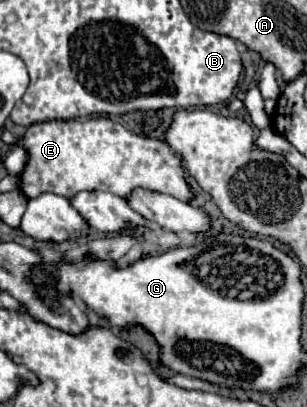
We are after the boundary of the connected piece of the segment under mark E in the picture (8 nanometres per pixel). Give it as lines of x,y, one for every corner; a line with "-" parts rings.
97,117
97,119
69,119
69,121
35,123
27,129
21,145
29,155
27,165
23,173
19,175
21,193
27,199
35,199
41,193
55,193
55,195
73,199
79,191
109,191
109,193
115,193
127,199
139,187
147,191
167,193
185,203
189,203
195,197
183,175
183,159
171,149
169,143
155,139
155,137
137,135
111,119

